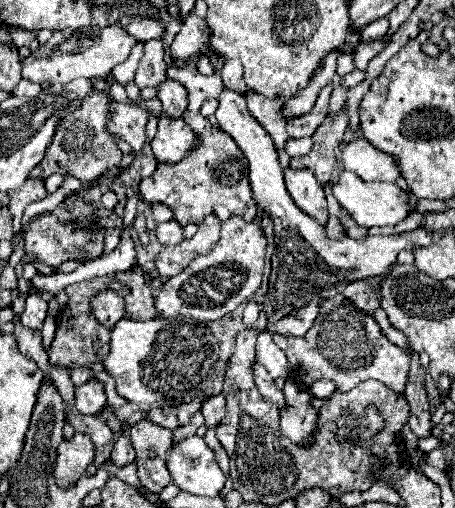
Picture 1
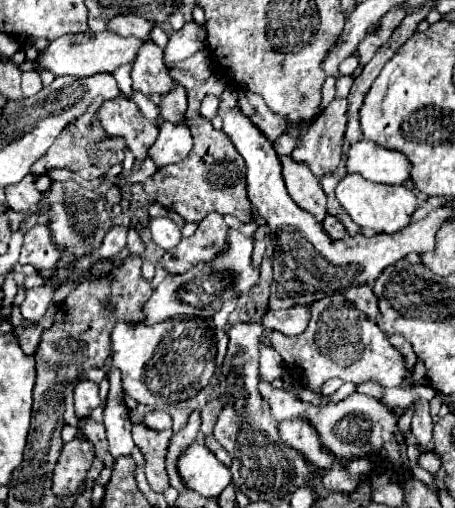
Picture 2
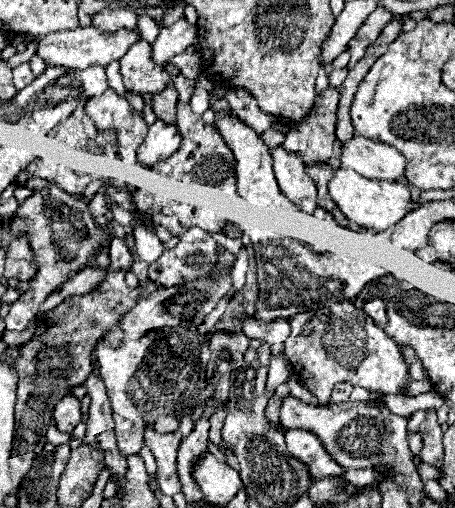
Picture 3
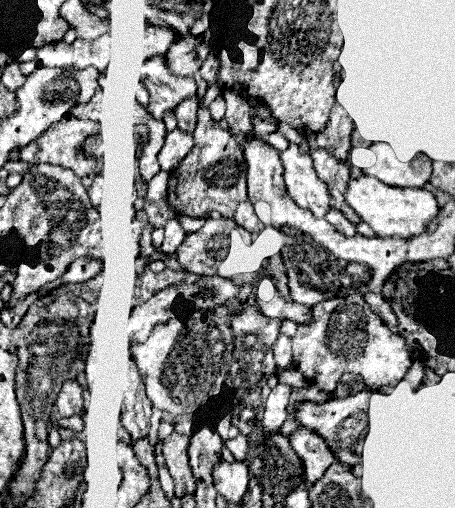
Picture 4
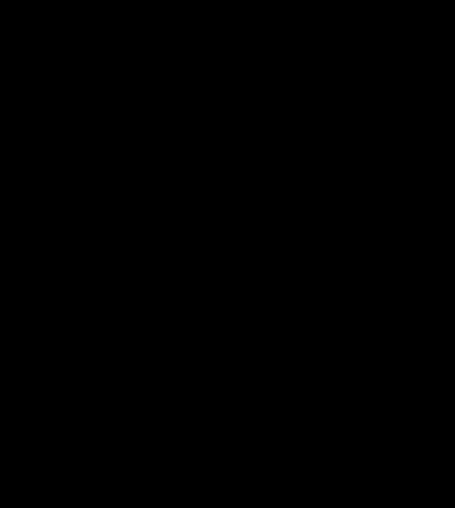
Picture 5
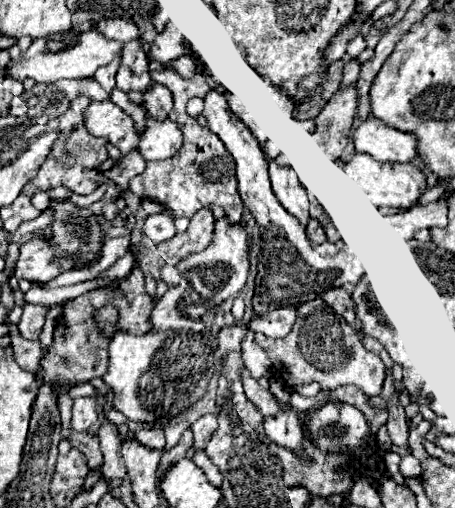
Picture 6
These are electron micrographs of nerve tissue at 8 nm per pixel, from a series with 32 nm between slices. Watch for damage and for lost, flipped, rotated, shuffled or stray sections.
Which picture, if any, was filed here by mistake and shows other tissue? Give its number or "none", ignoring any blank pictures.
none

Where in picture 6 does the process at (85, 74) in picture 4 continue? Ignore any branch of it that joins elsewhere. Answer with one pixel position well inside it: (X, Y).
(3, 159)

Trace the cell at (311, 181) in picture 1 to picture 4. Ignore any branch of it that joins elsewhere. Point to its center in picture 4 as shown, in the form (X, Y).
(309, 191)

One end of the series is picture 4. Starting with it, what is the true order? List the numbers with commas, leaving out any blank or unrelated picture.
4, 3, 2, 6, 1

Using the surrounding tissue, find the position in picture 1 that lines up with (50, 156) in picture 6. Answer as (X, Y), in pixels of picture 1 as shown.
(58, 138)

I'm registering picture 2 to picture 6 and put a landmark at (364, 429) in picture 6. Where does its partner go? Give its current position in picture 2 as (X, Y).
(384, 425)

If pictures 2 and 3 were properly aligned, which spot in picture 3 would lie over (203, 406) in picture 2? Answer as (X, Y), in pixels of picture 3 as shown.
(212, 410)

